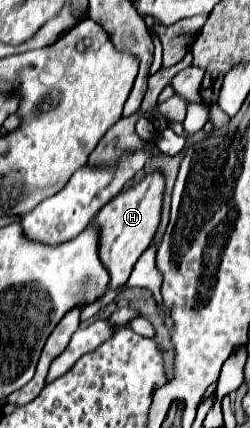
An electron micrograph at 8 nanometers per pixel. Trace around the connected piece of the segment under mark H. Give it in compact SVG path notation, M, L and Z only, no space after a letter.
M151 174L137 186L121 192L115 196L105 208L97 212L93 218L93 224L101 230L99 234L99 260L109 272L109 290L119 290L127 284L129 274L139 260L139 256L149 248L151 238L159 224L159 212L161 212L161 200L163 200L163 188L165 180L161 174Z

